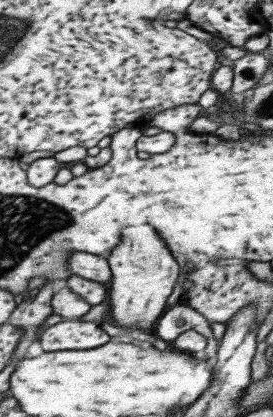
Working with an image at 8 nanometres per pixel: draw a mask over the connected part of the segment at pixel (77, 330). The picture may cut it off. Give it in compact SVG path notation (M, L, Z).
M61 320L44 329L38 337L44 352L92 349L104 345L108 339L113 338L108 336L98 323L79 320Z

